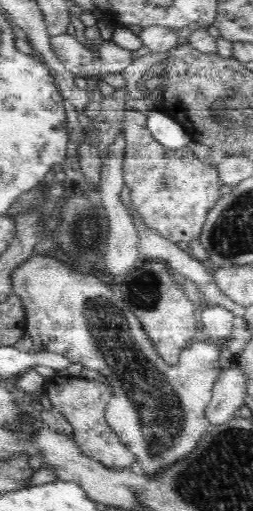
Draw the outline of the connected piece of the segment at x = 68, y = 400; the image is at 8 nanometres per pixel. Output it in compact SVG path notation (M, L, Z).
M55 375L44 381L42 389L48 395L52 408L59 411L72 425L74 431L72 438L85 455L108 468L131 469L131 464L136 460L135 454L121 443L119 436L106 422L106 409L109 399L112 398L109 387L97 380Z

